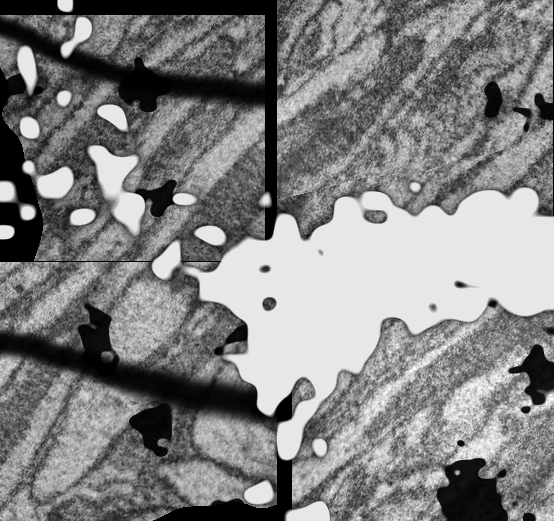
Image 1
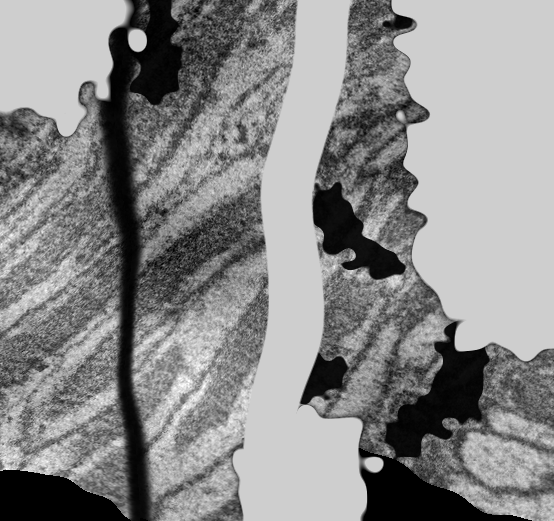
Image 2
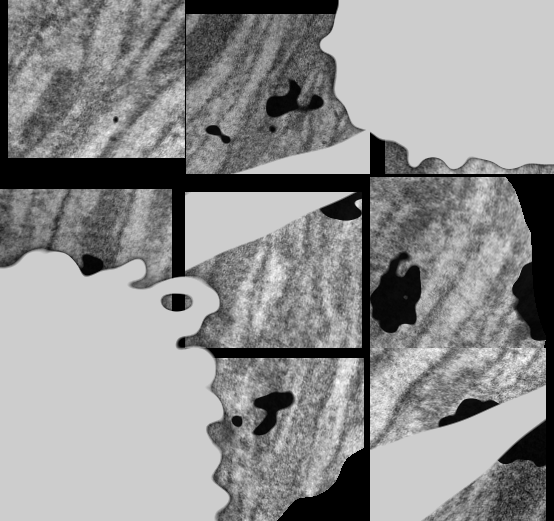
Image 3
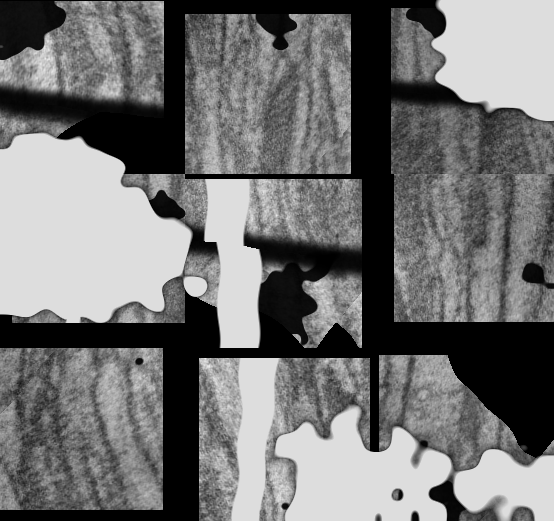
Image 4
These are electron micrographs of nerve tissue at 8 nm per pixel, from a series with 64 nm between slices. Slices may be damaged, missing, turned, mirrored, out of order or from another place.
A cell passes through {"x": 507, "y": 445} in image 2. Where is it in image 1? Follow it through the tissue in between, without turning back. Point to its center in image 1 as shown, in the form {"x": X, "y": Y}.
{"x": 221, "y": 424}

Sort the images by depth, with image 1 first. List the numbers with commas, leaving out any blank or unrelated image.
1, 2, 3, 4

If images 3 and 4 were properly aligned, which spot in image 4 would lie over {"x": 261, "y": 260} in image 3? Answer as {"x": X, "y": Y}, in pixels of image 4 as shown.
{"x": 145, "y": 316}

